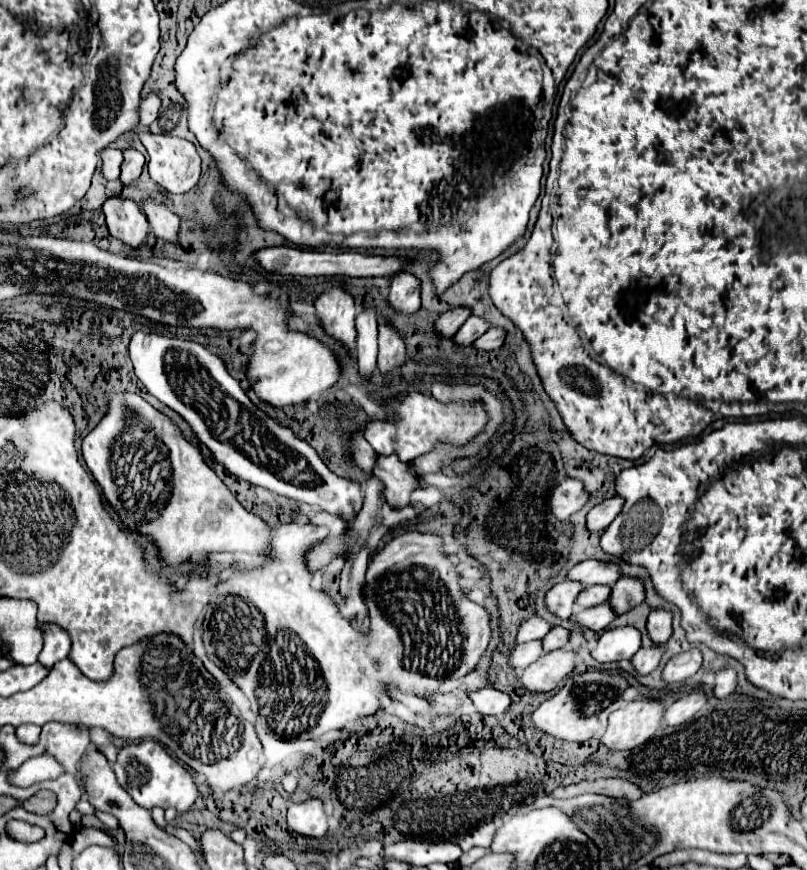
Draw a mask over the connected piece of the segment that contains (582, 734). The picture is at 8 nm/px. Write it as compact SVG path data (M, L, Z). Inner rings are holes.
M591 670L579 676L569 676L561 690L557 690L551 698L541 702L539 708L531 712L531 724L539 732L553 736L557 740L565 740L565 742L591 740L595 734L607 728L609 714L625 704L623 698L619 696L627 686L629 684L621 676L613 676L599 670Z

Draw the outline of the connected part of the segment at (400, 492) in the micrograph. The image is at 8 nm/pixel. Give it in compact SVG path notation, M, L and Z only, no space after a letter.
M381 456L375 462L373 474L381 480L383 502L391 508L403 508L409 504L409 496L415 490L417 474L411 464L401 462L399 456Z

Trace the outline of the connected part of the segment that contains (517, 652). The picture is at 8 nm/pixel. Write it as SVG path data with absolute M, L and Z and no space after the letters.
M539 640L535 642L525 642L525 644L515 644L507 656L507 662L513 670L523 670L527 668L539 654L543 654L543 648L539 646Z

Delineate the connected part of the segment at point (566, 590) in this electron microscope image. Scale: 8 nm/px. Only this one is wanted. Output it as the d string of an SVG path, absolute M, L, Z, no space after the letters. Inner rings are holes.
M559 582L555 584L551 590L547 590L545 594L545 606L551 614L555 614L557 618L569 618L573 614L573 604L575 598L579 594L579 590L583 590L583 586L579 586L577 582Z

